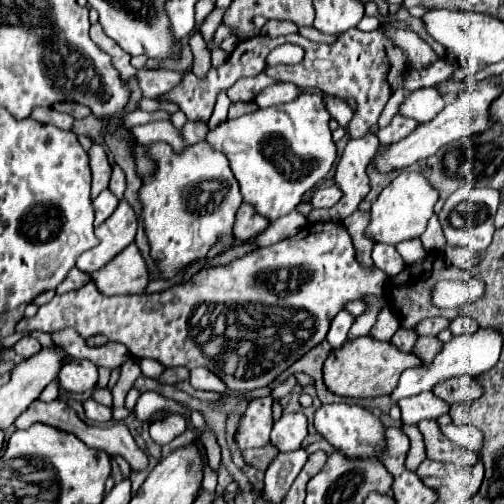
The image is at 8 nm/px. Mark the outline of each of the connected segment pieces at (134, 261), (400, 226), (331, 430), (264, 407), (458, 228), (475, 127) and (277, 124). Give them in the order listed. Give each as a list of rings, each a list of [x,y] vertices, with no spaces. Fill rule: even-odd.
[[[129,244],[103,272],[91,274],[103,294],[141,294],[149,286],[149,268],[137,244]]]
[[[401,172],[373,202],[367,236],[373,238],[375,242],[385,242],[391,246],[403,240],[419,238],[427,228],[427,220],[433,216],[437,200],[439,200],[439,190],[421,172]]]
[[[321,404],[315,410],[315,430],[323,434],[323,438],[339,448],[343,454],[351,458],[361,458],[361,456],[373,456],[377,458],[377,448],[383,446],[383,424],[363,406],[357,404]]]
[[[271,396],[249,400],[235,432],[235,442],[241,450],[265,446],[269,442],[269,434],[273,428],[271,404],[273,404]]]
[[[465,186],[465,188],[459,188],[455,194],[451,194],[447,198],[443,210],[439,212],[439,220],[445,230],[447,244],[467,246],[469,242],[473,242],[473,236],[475,236],[477,246],[481,246],[481,248],[489,246],[493,240],[493,234],[495,234],[493,218],[499,208],[499,202],[501,202],[501,192],[493,190],[493,188],[467,188]],[[485,234],[487,234],[487,240],[485,240]]]
[[[481,82],[477,84],[475,88],[469,88],[467,92],[459,94],[455,102],[447,104],[433,120],[429,122],[423,122],[419,124],[407,138],[387,146],[383,152],[379,152],[375,158],[373,158],[373,168],[381,174],[389,174],[393,170],[401,170],[401,168],[407,168],[411,164],[415,164],[417,160],[423,160],[423,158],[429,158],[433,156],[439,148],[459,140],[459,138],[465,138],[465,136],[473,136],[473,134],[481,134],[489,128],[489,104],[491,100],[495,100],[497,96],[501,94],[501,88],[497,84],[491,84],[491,82]]]
[[[303,92],[299,100],[225,120],[207,134],[207,142],[229,158],[243,200],[253,204],[263,218],[275,222],[287,216],[301,202],[301,196],[331,170],[337,152],[327,126],[329,120],[323,98],[317,92]]]

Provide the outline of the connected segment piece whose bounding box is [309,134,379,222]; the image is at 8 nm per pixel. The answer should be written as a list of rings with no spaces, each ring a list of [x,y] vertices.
[[[367,134],[359,140],[349,140],[337,166],[335,166],[335,184],[343,190],[343,198],[339,200],[339,204],[335,204],[335,208],[329,209],[316,209],[314,208],[309,215],[311,222],[343,222],[347,216],[351,216],[359,202],[367,196],[369,192],[369,176],[367,176],[367,166],[371,162],[371,158],[377,154],[379,150],[379,140],[375,134]]]

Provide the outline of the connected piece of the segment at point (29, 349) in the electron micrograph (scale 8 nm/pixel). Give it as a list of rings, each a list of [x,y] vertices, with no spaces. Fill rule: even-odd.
[[[23,336],[23,338],[13,346],[13,350],[15,350],[21,358],[31,358],[31,356],[35,356],[35,354],[41,350],[41,344],[39,344],[39,340],[33,338],[33,336]]]

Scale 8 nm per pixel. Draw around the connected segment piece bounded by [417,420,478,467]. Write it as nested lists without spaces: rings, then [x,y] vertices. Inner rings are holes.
[[[421,420],[419,430],[423,432],[425,446],[427,446],[427,458],[437,462],[453,462],[455,465],[473,466],[478,457],[475,453],[453,444],[439,428],[437,420]]]

